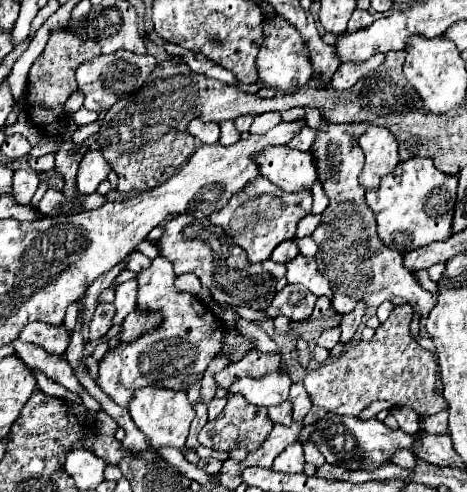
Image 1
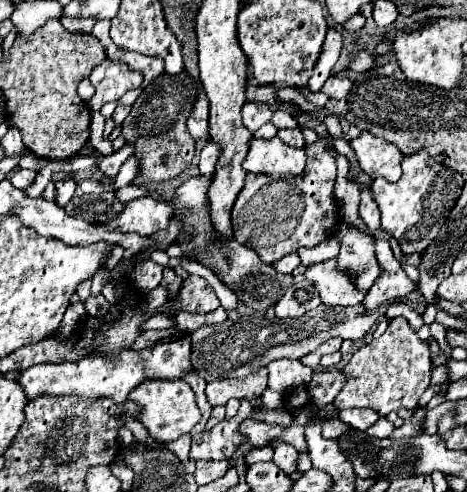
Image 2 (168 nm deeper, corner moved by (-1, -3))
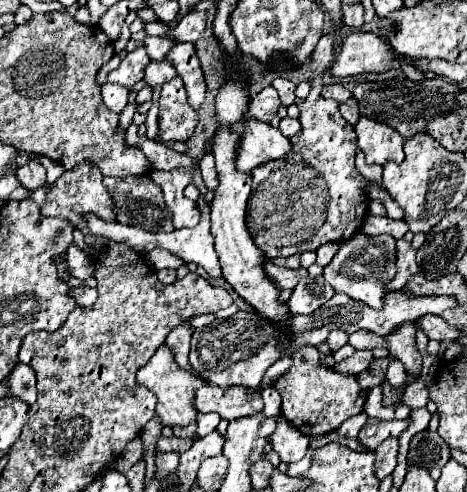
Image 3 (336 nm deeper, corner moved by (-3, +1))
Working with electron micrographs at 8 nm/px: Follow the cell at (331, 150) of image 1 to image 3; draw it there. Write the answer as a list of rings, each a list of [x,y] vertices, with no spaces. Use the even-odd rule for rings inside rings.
[[[349,98],[347,102],[340,103],[339,108],[343,118],[345,118],[349,123],[351,123],[351,125],[354,126],[358,122],[360,114],[358,103],[355,98]]]

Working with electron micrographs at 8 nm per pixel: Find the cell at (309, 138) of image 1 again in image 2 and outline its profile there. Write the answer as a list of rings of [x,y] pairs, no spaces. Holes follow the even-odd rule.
[[[293,128],[293,130],[279,130],[277,136],[289,144],[289,146],[297,146],[297,148],[305,148],[305,140],[303,140],[303,132],[301,128]]]

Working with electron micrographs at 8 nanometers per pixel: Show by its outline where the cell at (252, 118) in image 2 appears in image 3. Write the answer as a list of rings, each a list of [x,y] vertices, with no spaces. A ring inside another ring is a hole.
[[[267,86],[259,94],[255,94],[255,98],[249,102],[249,114],[255,116],[257,120],[271,122],[271,118],[277,114],[279,106],[281,106],[281,102],[279,102],[277,90],[273,86]]]

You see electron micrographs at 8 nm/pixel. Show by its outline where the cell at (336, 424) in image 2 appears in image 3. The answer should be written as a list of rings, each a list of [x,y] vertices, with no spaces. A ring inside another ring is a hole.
[[[369,418],[367,424],[361,428],[357,440],[365,444],[367,450],[375,452],[377,446],[391,436],[399,436],[405,428],[409,426],[409,420],[377,420],[377,418]]]

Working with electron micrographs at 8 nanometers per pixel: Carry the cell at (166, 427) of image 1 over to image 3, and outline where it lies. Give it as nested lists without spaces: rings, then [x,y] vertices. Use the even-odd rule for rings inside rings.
[[[161,346],[149,364],[139,368],[137,382],[147,386],[157,396],[157,414],[163,420],[163,426],[187,426],[189,422],[197,420],[197,412],[193,412],[193,392],[203,386],[203,380],[199,376],[193,376],[191,372],[177,366],[173,352],[169,346]]]

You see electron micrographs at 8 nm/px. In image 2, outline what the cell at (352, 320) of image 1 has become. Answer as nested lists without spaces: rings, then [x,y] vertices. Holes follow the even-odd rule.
[[[377,240],[375,252],[377,252],[377,260],[383,268],[383,276],[379,276],[379,280],[375,280],[375,284],[363,298],[363,306],[369,314],[377,312],[383,304],[395,300],[395,298],[409,296],[415,290],[415,284],[403,272],[401,264],[393,256],[387,240]]]

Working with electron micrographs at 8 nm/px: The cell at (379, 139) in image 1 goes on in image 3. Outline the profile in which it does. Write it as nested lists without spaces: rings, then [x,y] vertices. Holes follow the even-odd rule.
[[[361,116],[355,124],[355,132],[359,136],[359,148],[365,154],[367,164],[385,164],[387,160],[401,162],[403,160],[403,136],[381,124],[373,118]]]

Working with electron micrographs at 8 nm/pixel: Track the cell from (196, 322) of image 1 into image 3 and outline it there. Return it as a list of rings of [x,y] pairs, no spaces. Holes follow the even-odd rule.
[[[17,364],[17,368],[7,378],[7,386],[9,386],[9,392],[7,392],[9,398],[19,398],[27,406],[31,406],[37,400],[35,376],[27,364]]]

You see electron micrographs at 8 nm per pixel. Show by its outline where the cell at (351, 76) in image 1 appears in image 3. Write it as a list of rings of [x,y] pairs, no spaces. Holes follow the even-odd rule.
[[[331,84],[331,86],[323,86],[321,96],[323,98],[333,98],[337,102],[345,102],[345,100],[351,98],[351,92],[345,86],[341,86],[341,84]]]

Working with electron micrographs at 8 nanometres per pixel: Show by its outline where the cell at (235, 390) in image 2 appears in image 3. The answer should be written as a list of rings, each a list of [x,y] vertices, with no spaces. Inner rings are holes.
[[[205,384],[195,392],[193,404],[201,414],[217,412],[223,420],[231,422],[261,412],[263,404],[259,392],[259,388],[213,388],[211,384]]]

